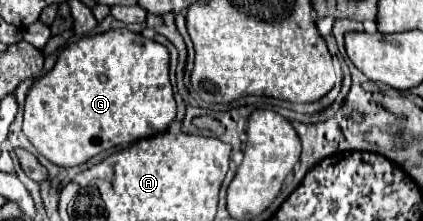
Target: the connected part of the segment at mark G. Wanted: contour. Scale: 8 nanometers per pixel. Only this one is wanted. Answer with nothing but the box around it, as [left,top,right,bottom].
[23,28,175,168]

